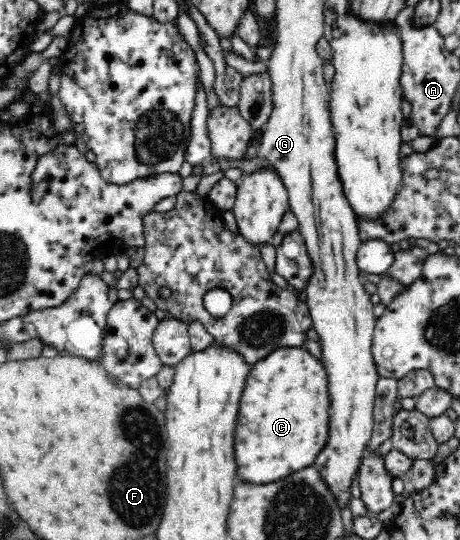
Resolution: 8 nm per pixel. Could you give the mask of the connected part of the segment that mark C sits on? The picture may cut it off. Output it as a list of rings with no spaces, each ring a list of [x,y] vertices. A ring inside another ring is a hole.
[[[283,347],[250,368],[246,388],[239,408],[236,436],[237,477],[256,484],[268,484],[290,472],[306,468],[316,462],[318,454],[326,448],[330,438],[329,376],[322,360],[314,358],[302,347]]]

